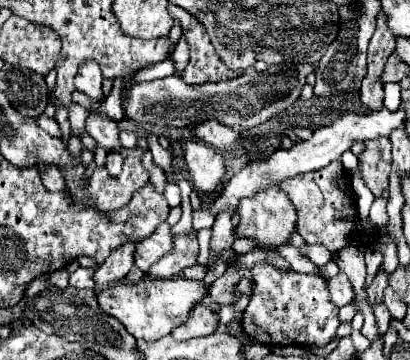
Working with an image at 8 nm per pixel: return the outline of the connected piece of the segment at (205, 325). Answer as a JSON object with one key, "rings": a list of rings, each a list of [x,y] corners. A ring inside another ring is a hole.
{"rings":[[[196,304],[192,308],[192,314],[188,314],[188,322],[184,322],[184,326],[176,326],[176,330],[172,330],[172,336],[176,340],[208,336],[216,330],[216,324],[218,324],[216,314],[212,310],[208,310],[204,304]]]}

